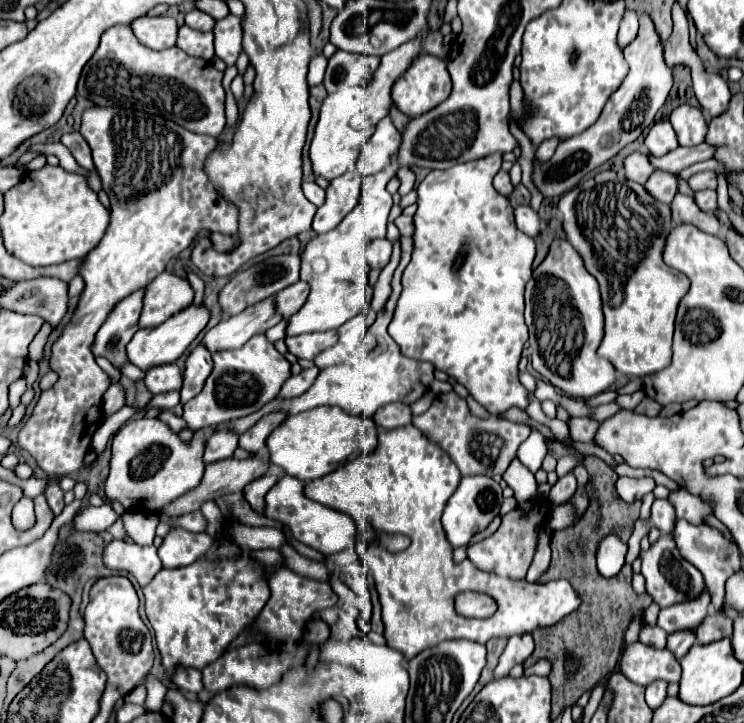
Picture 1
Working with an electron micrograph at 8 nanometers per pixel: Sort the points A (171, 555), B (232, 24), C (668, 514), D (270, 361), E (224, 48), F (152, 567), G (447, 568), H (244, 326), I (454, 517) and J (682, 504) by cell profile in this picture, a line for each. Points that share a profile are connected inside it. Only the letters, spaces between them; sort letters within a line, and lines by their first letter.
A
B E
C
D
F
G
H
I
J

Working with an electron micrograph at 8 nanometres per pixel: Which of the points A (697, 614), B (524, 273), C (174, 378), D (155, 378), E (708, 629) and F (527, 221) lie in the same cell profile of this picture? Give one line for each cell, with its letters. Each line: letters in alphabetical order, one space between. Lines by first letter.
A
B
C D
E
F

